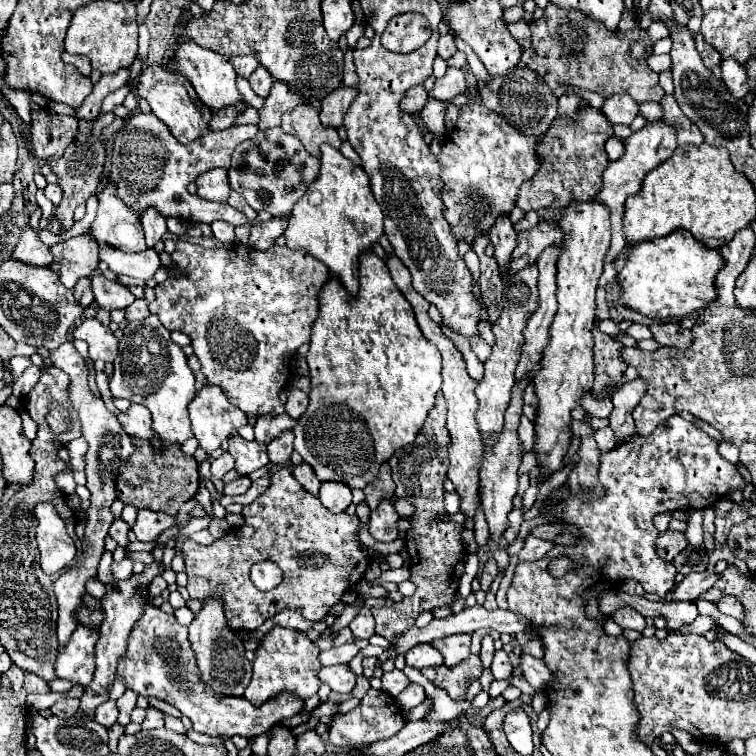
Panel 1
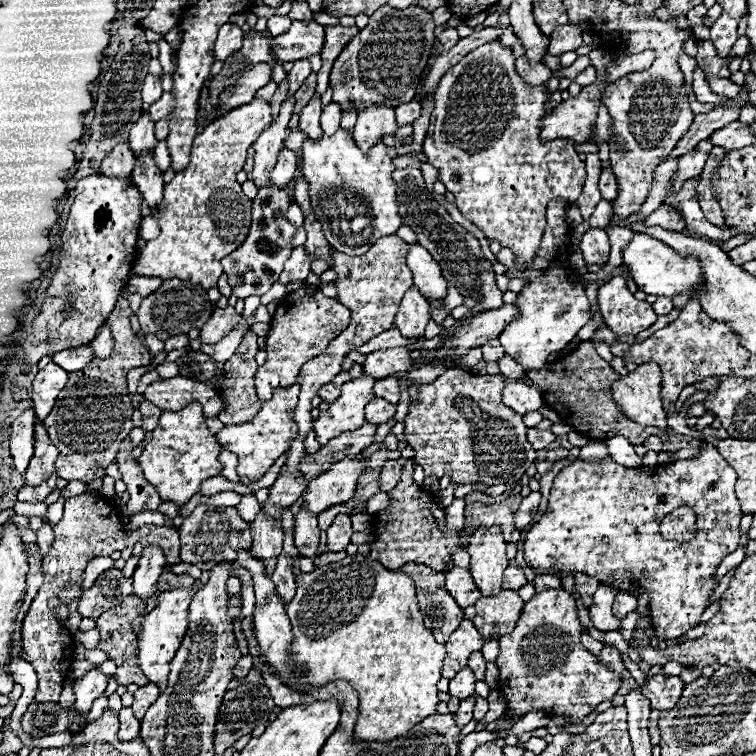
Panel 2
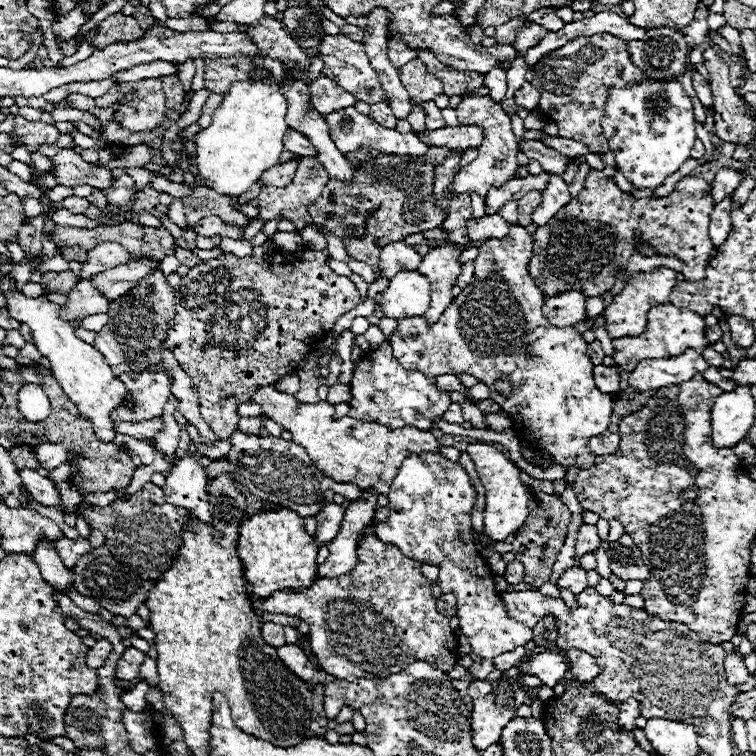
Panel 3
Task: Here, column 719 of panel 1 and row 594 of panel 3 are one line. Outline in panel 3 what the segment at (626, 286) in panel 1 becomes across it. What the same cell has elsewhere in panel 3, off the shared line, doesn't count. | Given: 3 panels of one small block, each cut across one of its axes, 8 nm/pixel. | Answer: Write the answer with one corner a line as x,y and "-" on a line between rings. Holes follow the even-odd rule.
276,506
274,510
268,508
246,518
240,526
238,554
244,564
248,592
254,598
268,598
276,590
304,590
316,580
318,546
306,532
302,518
288,508

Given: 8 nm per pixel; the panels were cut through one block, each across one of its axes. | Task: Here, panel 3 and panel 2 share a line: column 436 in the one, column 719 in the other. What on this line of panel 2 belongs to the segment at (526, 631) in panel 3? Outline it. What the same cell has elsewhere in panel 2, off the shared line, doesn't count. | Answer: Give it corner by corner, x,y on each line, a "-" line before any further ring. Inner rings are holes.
702,444
698,458
678,460
664,466
626,468
614,460
578,460
554,478
548,508
526,536
524,560
532,568
582,572
594,576
604,586
636,596
648,594
654,636
658,640
680,638
700,624
708,598
718,588
718,580
714,580
716,570
720,562
738,548
742,510
734,494
734,484
736,472
724,462
712,444
-
680,506
688,506
696,512
696,538
692,542
664,540
658,530
662,518

